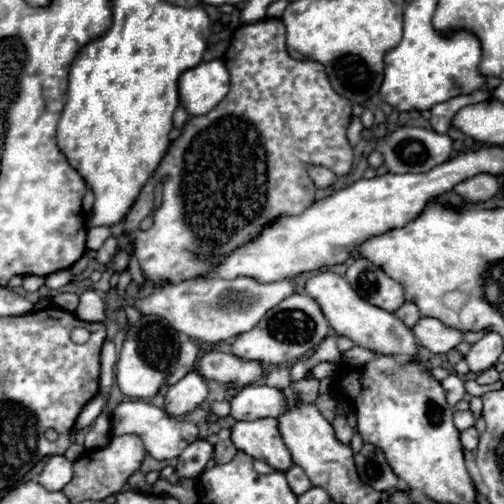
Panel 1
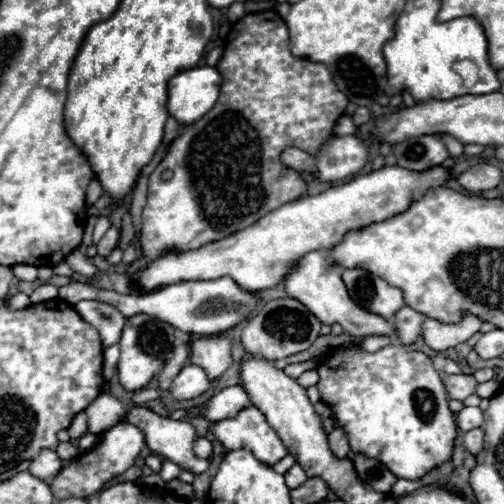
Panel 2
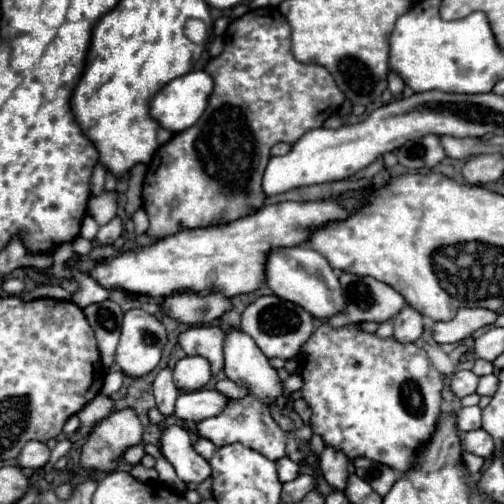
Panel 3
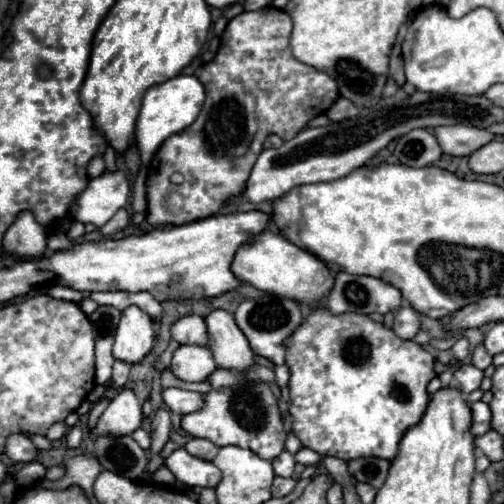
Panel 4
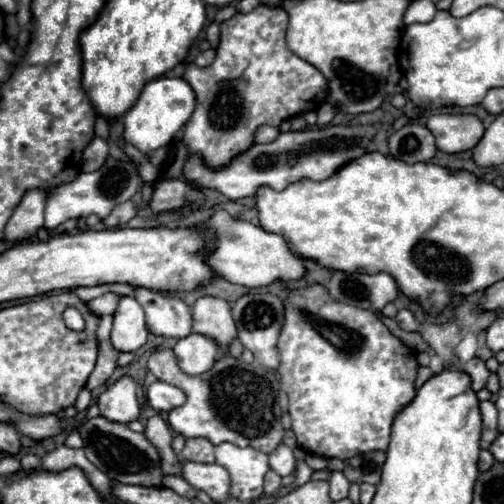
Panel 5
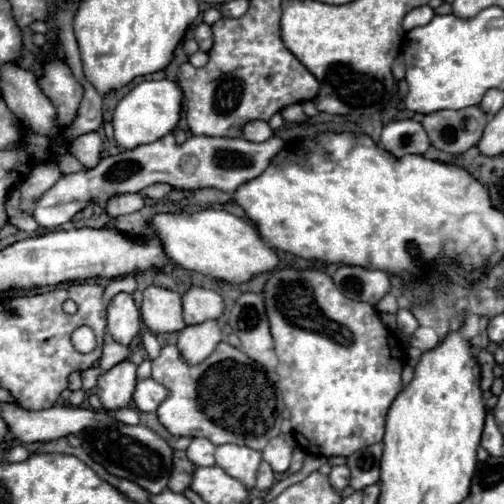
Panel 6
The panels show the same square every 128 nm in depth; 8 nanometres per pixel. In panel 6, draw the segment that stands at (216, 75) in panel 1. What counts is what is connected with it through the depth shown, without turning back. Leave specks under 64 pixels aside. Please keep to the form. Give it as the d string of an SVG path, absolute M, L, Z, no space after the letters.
M144 80L138 86L134 86L116 106L114 120L112 120L116 142L126 150L156 142L162 136L176 130L176 126L180 122L180 112L182 112L182 90L176 82Z

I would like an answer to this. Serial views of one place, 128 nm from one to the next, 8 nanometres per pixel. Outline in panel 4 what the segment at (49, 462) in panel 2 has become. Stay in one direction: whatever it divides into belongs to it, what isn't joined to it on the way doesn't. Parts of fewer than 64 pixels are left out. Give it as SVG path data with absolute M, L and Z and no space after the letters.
M12 434L6 444L6 454L14 462L34 462L38 458L38 448L28 436L22 434Z

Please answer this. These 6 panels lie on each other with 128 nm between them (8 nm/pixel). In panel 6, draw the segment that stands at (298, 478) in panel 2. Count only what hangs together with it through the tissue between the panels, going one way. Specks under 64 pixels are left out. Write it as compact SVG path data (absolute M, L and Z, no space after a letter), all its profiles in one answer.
M276 436L276 440L270 440L268 446L262 450L262 458L272 466L274 472L286 472L290 466L292 448L286 444L282 436Z

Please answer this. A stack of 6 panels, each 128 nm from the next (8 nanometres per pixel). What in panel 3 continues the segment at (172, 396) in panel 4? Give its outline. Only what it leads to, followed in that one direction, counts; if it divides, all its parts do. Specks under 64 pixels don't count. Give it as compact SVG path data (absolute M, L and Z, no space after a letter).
M200 390L200 392L188 392L188 394L180 394L176 400L176 410L174 414L180 420L190 420L190 422L200 422L212 416L218 416L226 404L228 404L228 396L224 396L218 390Z

